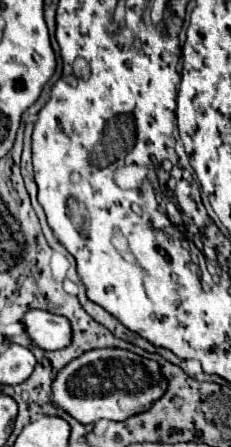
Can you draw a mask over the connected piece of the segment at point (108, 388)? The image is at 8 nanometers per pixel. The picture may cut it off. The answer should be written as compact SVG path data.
M93 349L73 359L59 371L53 383L53 403L65 409L69 415L73 415L81 423L95 423L99 419L123 421L123 419L129 419L131 415L147 411L157 399L163 397L165 391L167 391L167 379L161 373L161 367L155 359L139 357L133 351L125 351L125 349Z

